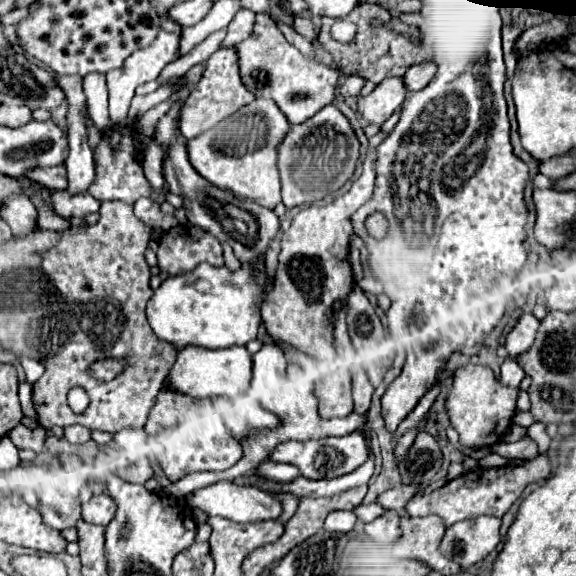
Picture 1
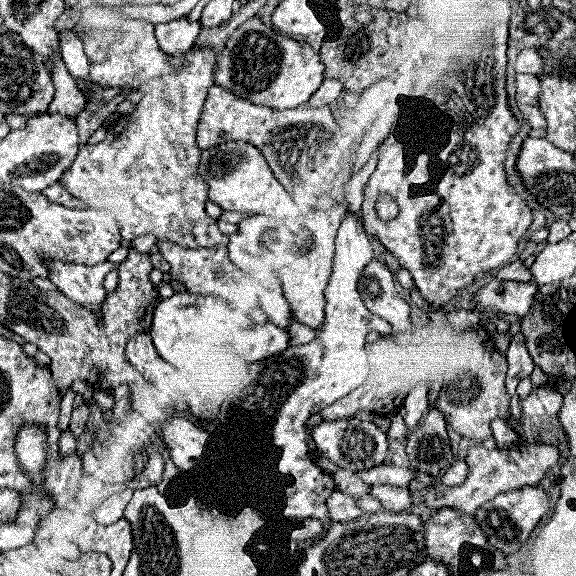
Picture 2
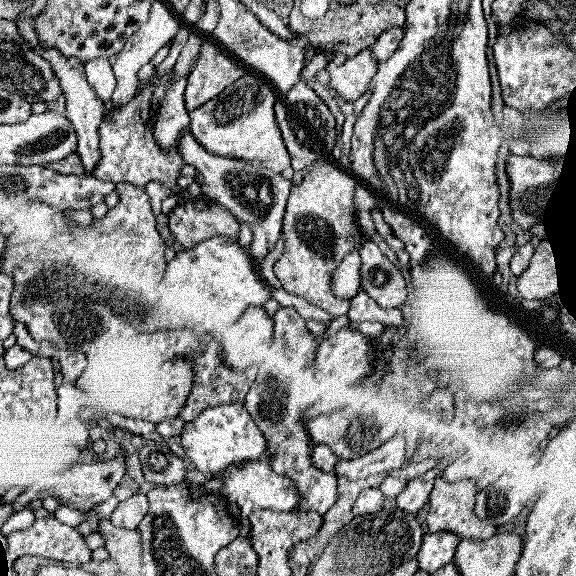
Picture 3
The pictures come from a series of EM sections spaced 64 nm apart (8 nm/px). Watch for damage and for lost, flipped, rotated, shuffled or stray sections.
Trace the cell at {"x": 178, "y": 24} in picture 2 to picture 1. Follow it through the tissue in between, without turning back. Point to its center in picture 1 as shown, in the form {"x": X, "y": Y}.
{"x": 144, "y": 65}

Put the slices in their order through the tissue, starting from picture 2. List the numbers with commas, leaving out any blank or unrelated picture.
2, 3, 1

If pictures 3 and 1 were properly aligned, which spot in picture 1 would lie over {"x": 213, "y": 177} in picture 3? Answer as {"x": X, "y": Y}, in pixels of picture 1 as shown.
{"x": 204, "y": 209}

